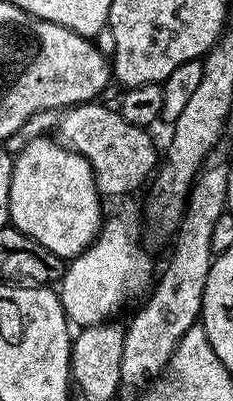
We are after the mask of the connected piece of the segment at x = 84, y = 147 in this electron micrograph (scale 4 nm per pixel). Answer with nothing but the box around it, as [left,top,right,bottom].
[55,100,158,195]

